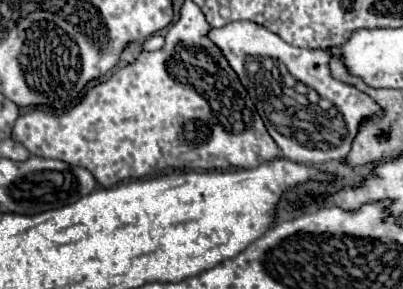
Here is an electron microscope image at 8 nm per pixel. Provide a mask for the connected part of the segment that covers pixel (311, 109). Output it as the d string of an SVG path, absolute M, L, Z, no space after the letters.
M230 22L222 28L210 28L208 38L222 50L230 68L238 74L268 134L288 160L302 164L344 160L360 120L368 114L380 114L380 106L372 98L330 76L330 54L326 50L290 46L254 22Z

